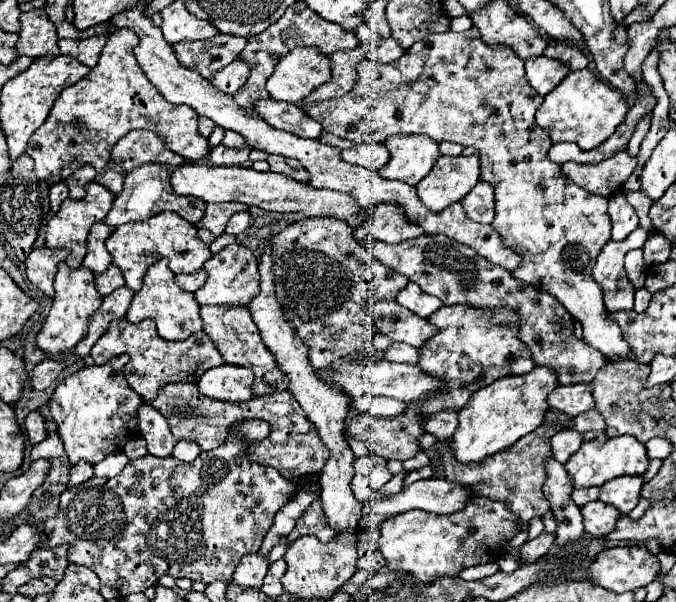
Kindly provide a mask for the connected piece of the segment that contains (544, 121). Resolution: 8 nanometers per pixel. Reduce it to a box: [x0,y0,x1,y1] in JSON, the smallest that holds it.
[536,69,628,151]

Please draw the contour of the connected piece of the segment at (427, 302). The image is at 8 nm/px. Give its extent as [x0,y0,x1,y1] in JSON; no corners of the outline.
[396,283,442,319]

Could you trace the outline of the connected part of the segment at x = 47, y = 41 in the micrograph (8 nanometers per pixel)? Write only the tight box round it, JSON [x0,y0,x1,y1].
[16,9,58,59]

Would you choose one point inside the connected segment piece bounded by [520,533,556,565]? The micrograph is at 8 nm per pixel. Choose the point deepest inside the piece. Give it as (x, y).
(530, 551)

